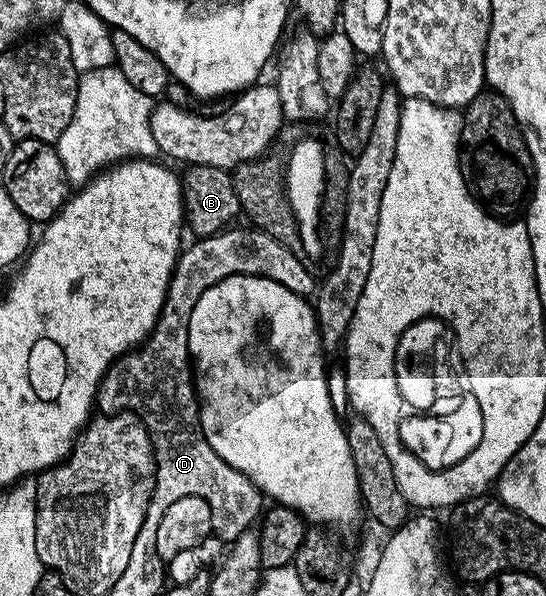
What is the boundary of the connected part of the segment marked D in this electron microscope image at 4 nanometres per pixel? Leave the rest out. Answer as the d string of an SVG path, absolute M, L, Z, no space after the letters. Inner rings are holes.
M236 229L201 237L179 253L166 301L150 336L137 350L115 360L98 386L96 400L101 407L102 404L106 407L103 409L118 414L118 404L130 404L130 410L138 408L137 419L144 422L154 447L154 493L148 496L146 532L141 532L142 544L138 544L138 556L134 556L134 560L146 560L146 556L150 556L150 544L156 544L154 524L160 524L158 516L164 518L162 508L168 510L168 506L179 498L204 498L212 510L213 535L225 542L232 542L240 538L240 534L251 531L264 508L264 497L258 487L243 472L228 466L202 436L200 405L192 379L188 323L201 294L208 286L218 284L226 277L268 277L307 298L315 293L318 284L310 274L311 269L298 260L293 249L257 229Z

